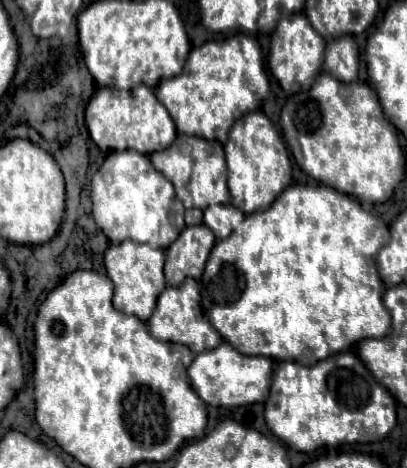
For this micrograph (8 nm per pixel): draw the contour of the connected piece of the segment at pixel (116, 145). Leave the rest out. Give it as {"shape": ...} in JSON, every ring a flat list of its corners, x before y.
{"shape":[[144,84,132,90,98,88,86,106,86,126,102,152,136,150,142,154,152,154,168,148,176,138,176,126,168,110,158,102,154,90]]}

